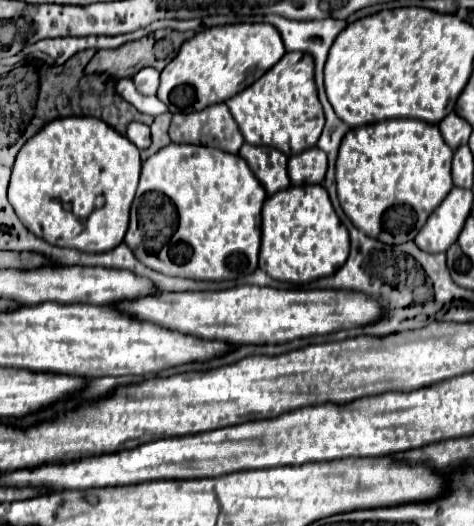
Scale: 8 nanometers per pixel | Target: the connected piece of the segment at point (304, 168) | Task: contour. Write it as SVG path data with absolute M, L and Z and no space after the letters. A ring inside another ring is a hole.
M319 148L305 150L289 158L291 184L321 184L327 172L327 154Z

